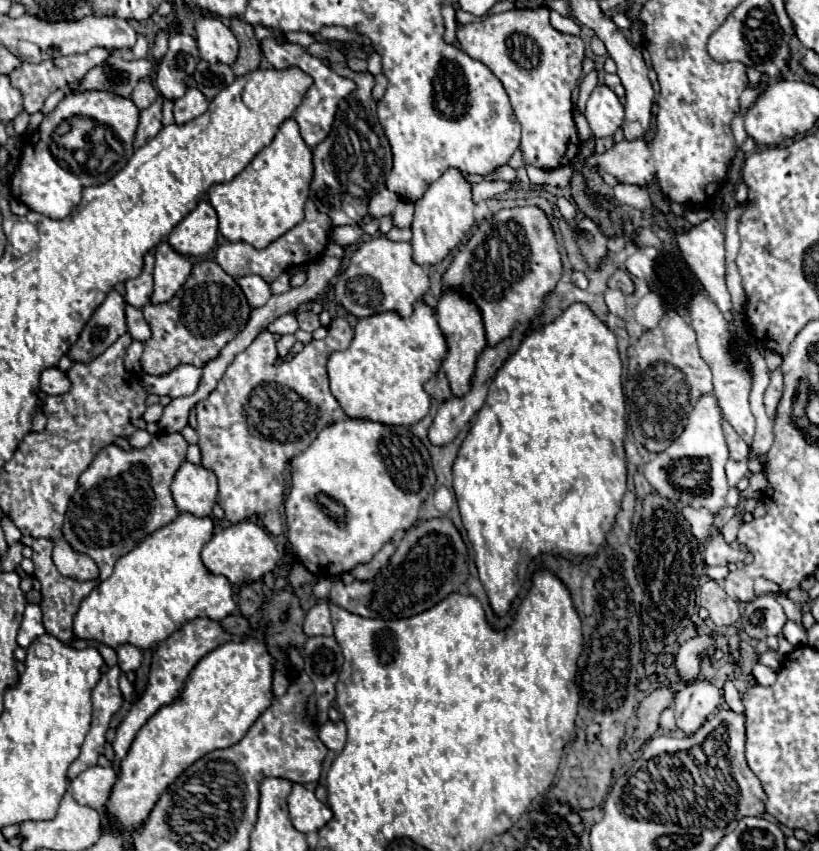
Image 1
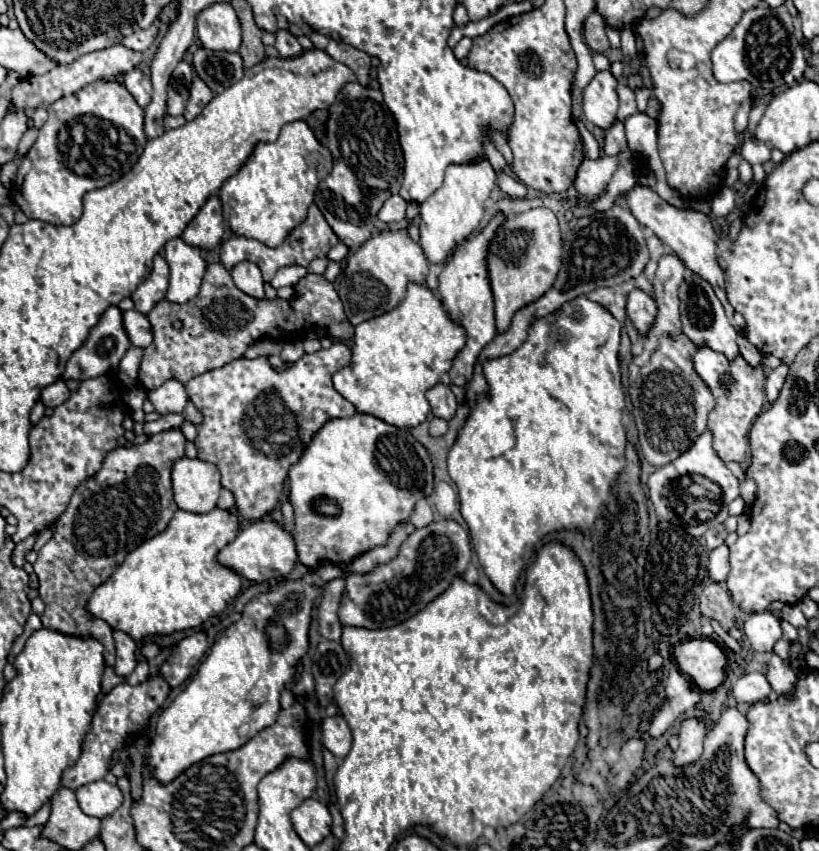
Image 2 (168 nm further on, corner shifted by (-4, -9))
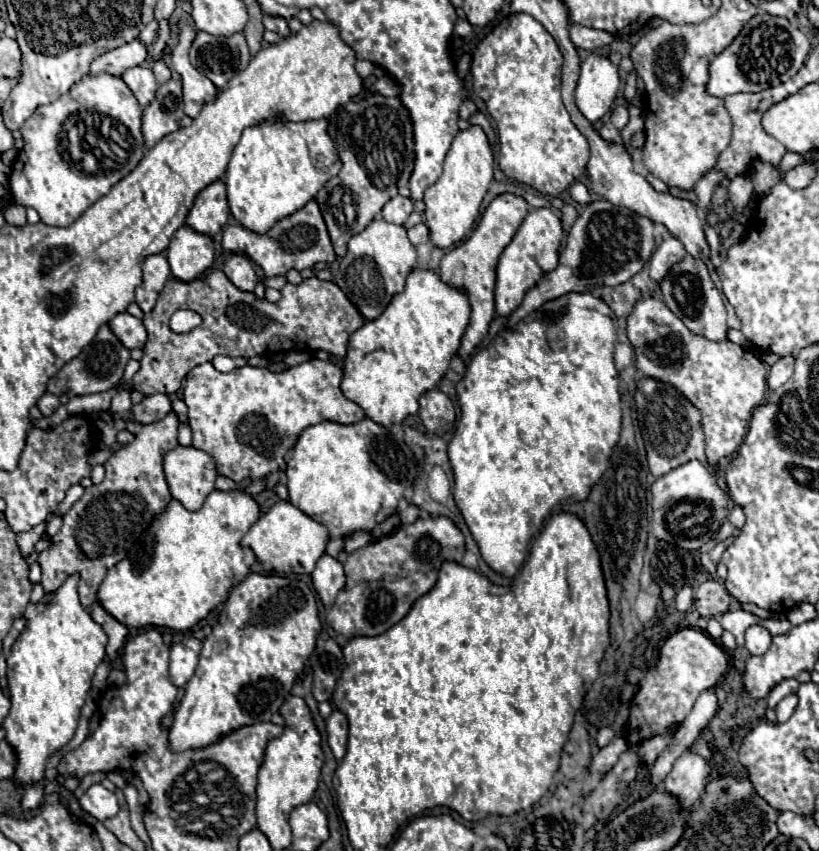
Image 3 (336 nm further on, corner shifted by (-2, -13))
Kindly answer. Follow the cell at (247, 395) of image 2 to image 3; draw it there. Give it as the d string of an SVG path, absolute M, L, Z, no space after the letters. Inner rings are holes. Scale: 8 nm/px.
M317 357L279 373L259 367L241 367L229 373L219 373L213 363L201 363L189 371L183 389L183 401L189 407L187 417L193 431L193 447L213 455L217 473L233 479L235 483L241 483L247 477L253 481L267 477L271 471L285 467L287 453L305 427L321 421L357 423L365 417L363 409L341 393L341 377L343 369L339 365L333 361L321 361Z

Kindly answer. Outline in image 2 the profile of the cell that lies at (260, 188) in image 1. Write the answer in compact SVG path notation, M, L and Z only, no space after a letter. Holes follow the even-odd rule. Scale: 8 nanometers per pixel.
M305 121L287 123L275 143L259 143L241 171L223 183L219 191L223 217L235 235L257 239L267 247L279 247L307 217L315 189L331 167L331 153L315 139L309 125Z

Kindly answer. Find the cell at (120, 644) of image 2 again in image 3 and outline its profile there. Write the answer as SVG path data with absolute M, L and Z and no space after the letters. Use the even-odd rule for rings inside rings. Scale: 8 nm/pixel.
M97 601L89 607L89 613L91 613L91 617L103 627L103 631L105 631L107 637L109 637L107 657L109 657L109 659L115 659L115 657L119 655L119 651L121 651L125 639L127 639L129 629L127 629L123 623L119 623L115 617L111 617L111 615L101 607L101 603L97 603Z

